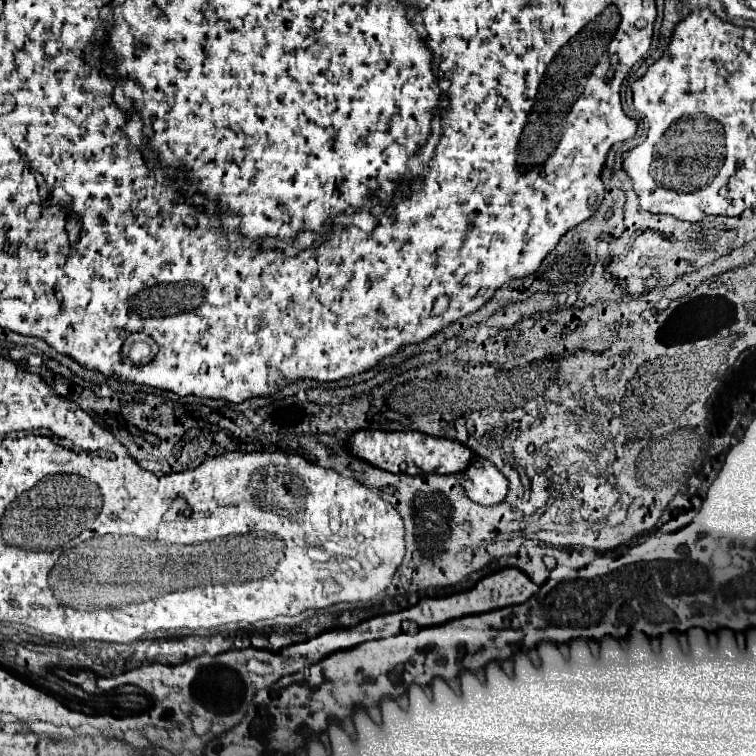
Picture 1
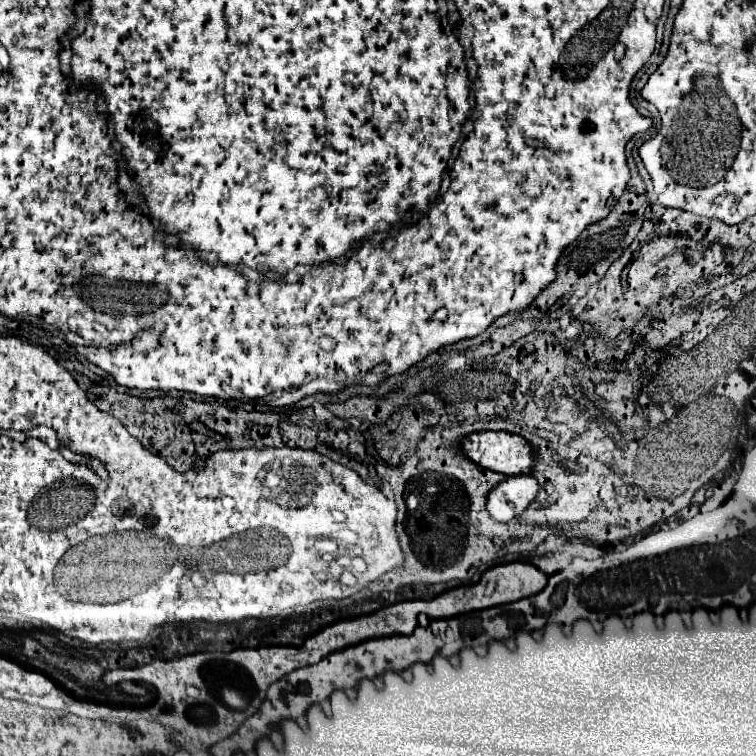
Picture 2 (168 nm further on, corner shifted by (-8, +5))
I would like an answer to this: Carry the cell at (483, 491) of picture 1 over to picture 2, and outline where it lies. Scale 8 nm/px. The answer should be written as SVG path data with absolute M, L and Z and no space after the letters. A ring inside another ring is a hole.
M528 474L504 478L488 492L488 512L498 522L516 518L536 498L538 482Z

